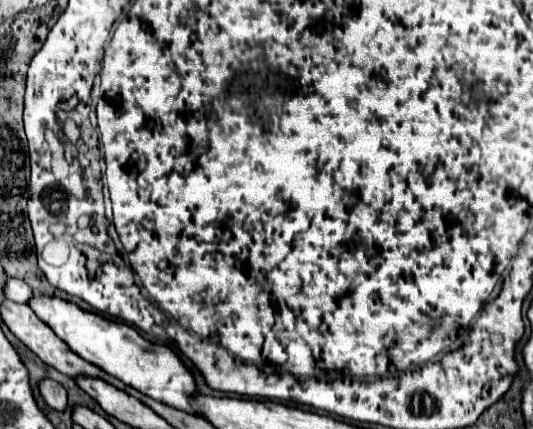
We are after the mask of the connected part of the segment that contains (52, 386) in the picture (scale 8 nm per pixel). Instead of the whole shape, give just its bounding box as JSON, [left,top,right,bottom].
[39,379,69,411]

